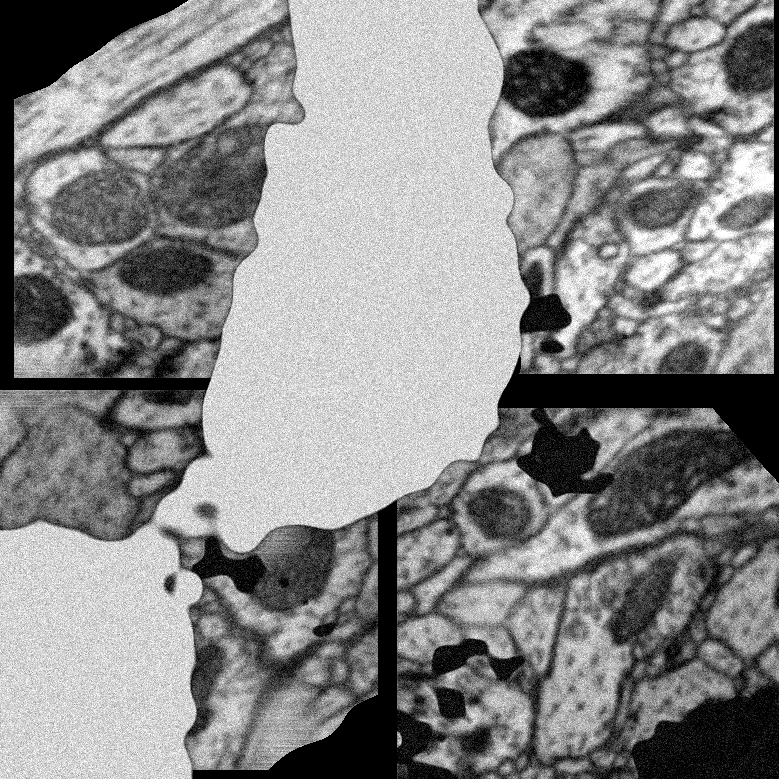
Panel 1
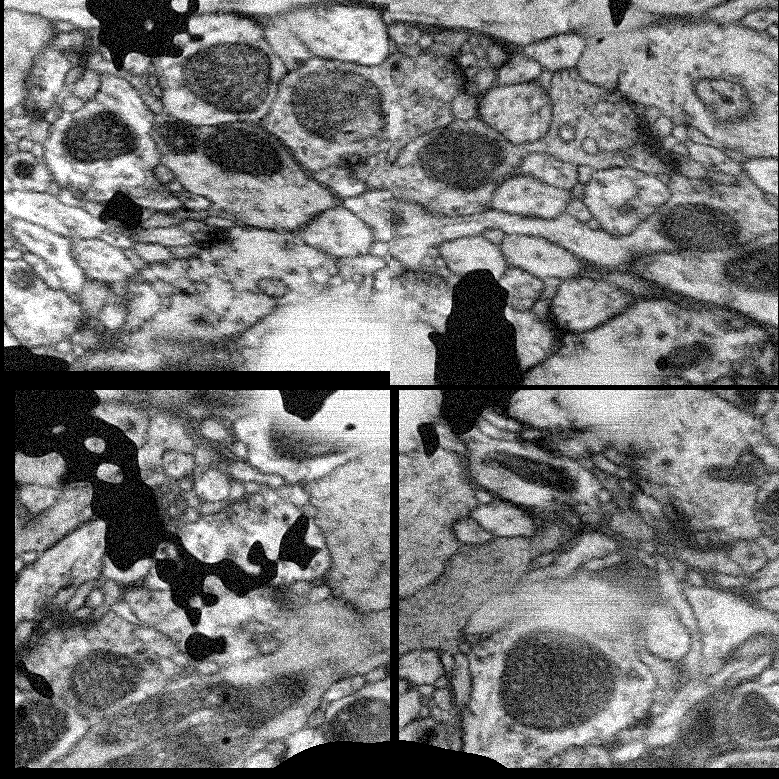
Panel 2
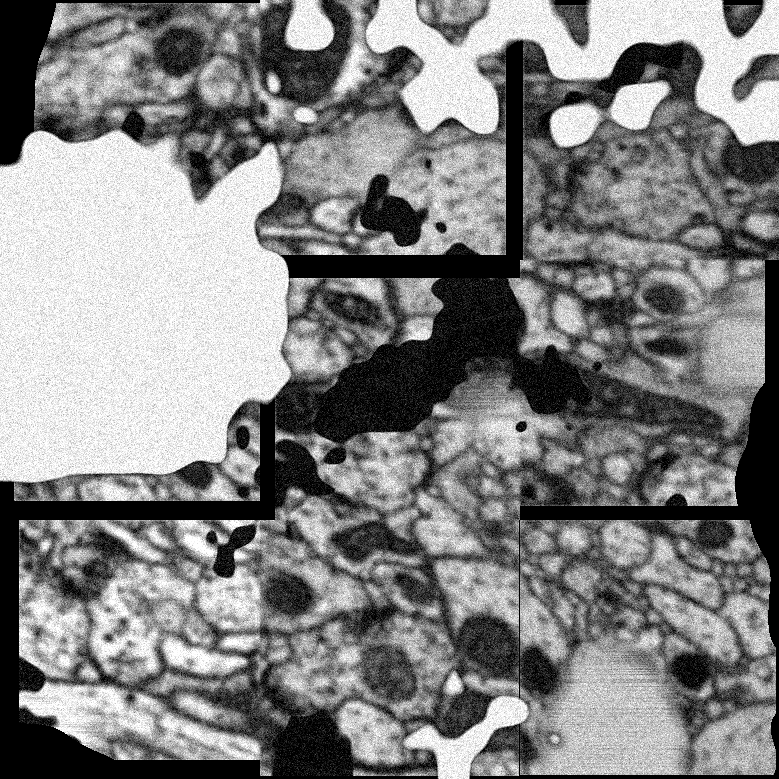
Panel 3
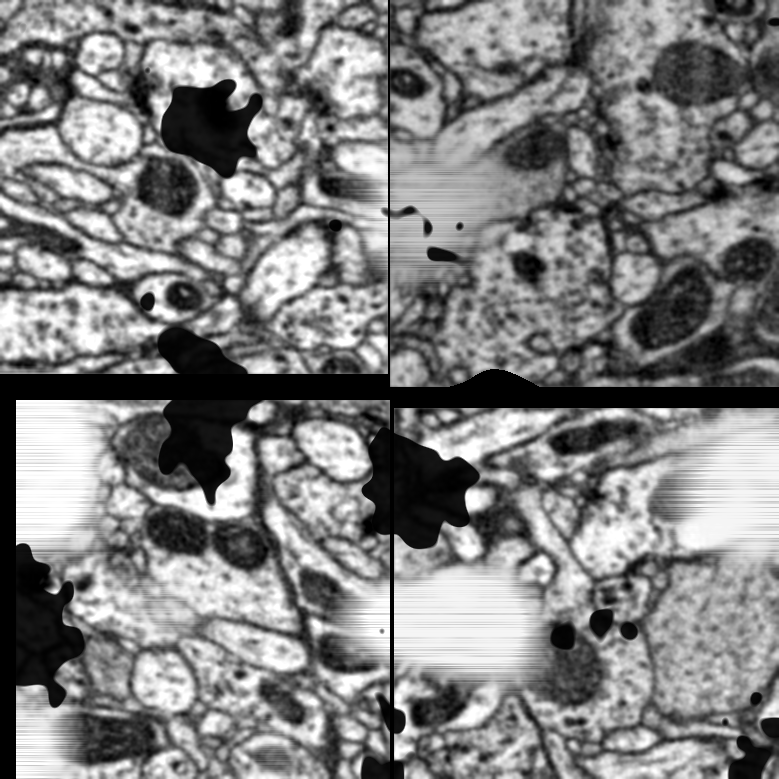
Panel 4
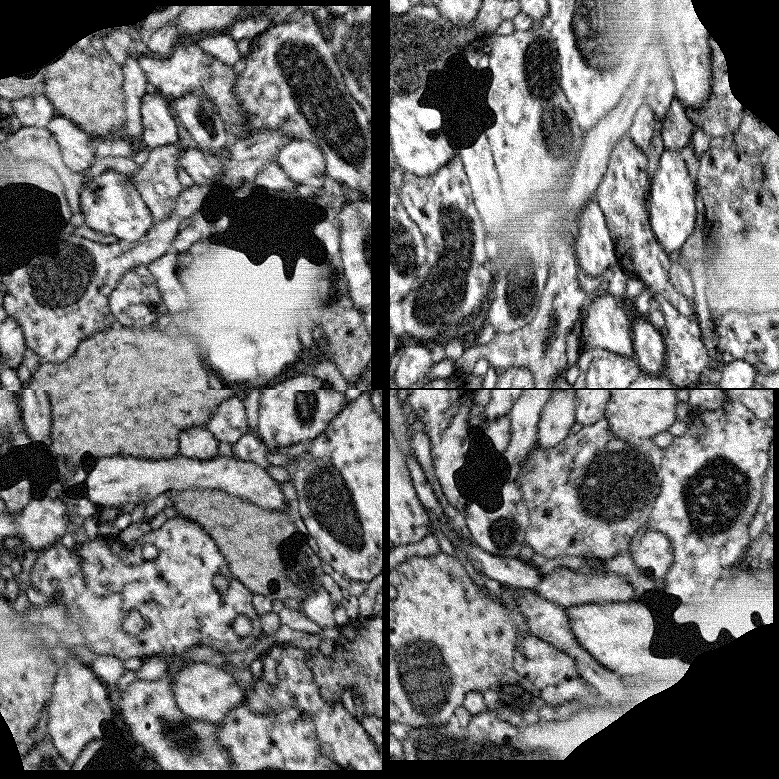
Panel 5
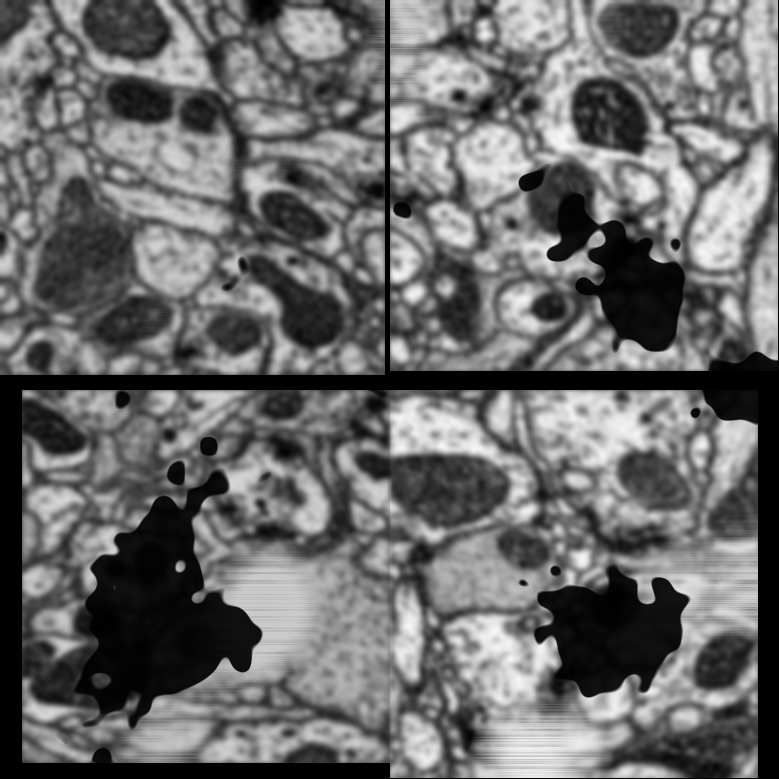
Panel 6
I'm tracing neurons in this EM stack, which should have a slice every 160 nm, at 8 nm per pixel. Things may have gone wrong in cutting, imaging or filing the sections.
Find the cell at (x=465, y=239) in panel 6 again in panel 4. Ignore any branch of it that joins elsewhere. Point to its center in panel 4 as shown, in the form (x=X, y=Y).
(x=93, y=223)

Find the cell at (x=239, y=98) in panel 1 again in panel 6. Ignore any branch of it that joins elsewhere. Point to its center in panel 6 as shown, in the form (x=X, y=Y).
(x=313, y=34)

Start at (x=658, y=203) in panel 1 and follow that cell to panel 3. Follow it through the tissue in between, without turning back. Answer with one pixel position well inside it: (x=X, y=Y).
(x=662, y=291)

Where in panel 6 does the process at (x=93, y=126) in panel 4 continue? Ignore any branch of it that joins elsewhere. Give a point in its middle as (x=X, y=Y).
(x=494, y=165)

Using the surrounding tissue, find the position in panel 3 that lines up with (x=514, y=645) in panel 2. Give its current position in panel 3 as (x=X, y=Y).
(x=329, y=82)

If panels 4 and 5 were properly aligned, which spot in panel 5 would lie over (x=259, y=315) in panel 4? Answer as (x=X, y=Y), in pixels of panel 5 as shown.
(x=525, y=613)

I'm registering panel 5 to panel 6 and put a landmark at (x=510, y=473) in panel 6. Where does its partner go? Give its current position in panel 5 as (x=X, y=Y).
(x=359, y=546)

